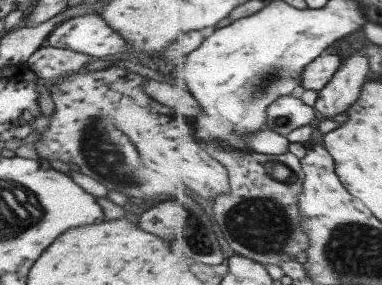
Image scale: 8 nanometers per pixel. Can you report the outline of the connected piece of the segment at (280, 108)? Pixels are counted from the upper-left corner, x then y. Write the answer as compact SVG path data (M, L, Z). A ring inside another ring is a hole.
M283 97L270 106L266 128L270 128L281 135L289 135L295 129L313 123L317 117L314 107L309 107L297 97Z

